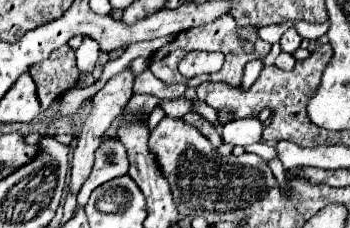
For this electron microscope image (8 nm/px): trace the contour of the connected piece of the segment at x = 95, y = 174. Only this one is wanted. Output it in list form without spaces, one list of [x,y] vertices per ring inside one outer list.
[[[120,140],[118,142],[102,142],[100,150],[96,154],[92,174],[78,194],[78,206],[84,208],[90,194],[94,192],[94,188],[102,186],[104,182],[108,182],[112,178],[124,176],[126,170],[128,170],[128,162],[126,162],[126,150],[122,150],[122,142]]]

